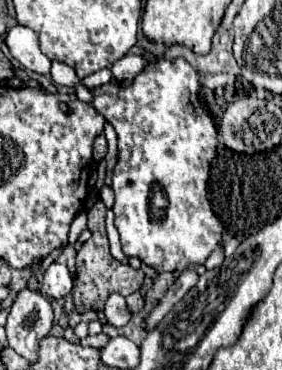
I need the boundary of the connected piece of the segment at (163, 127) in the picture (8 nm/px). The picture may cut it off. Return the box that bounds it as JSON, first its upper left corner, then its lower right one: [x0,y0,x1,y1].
[92,59,222,271]

